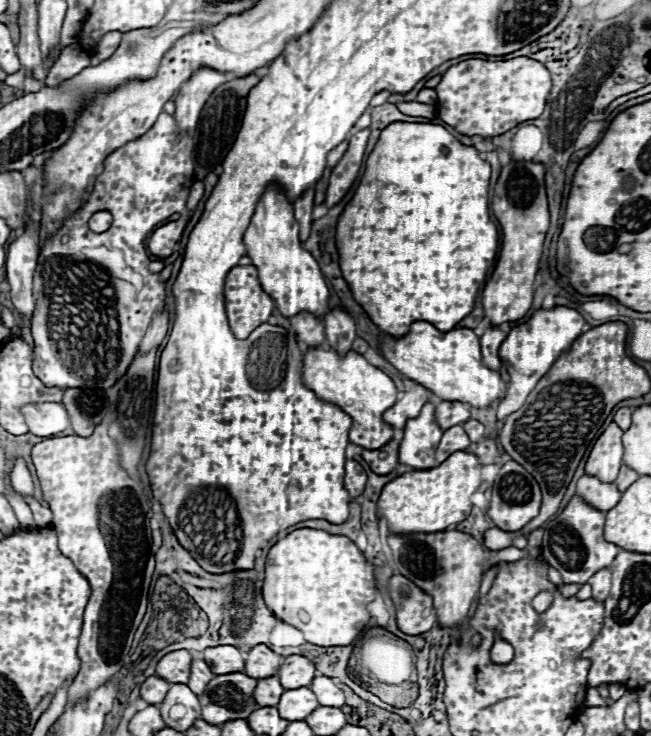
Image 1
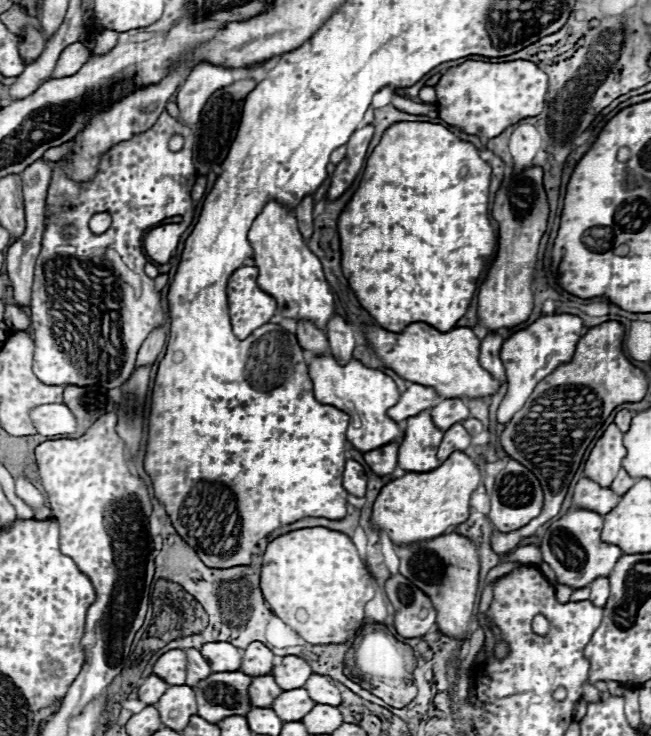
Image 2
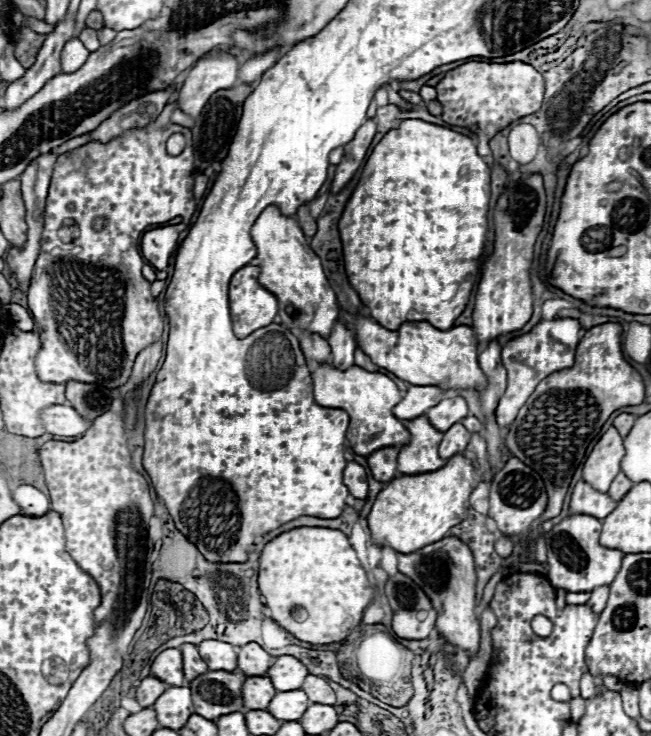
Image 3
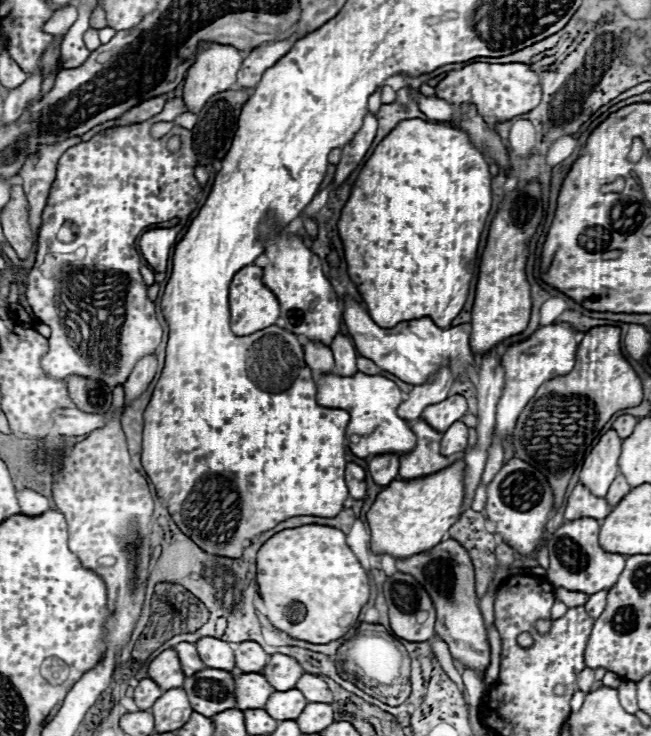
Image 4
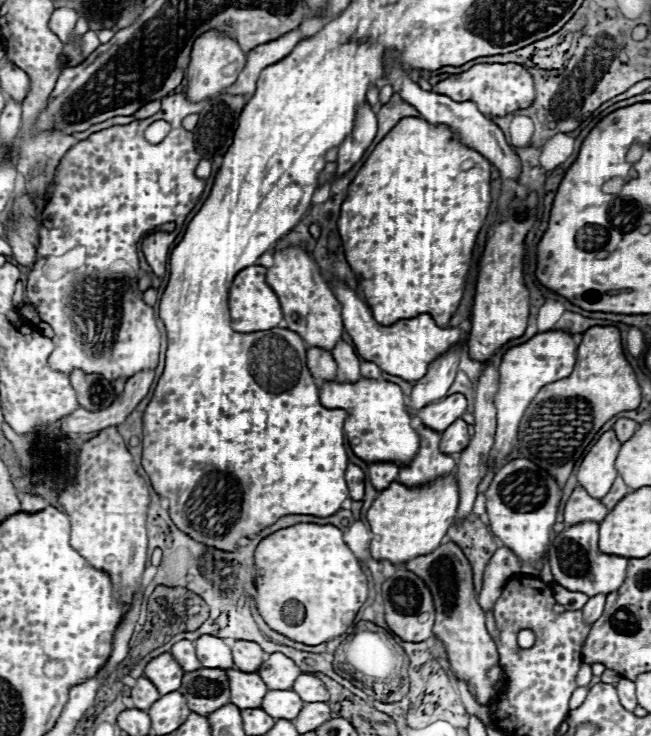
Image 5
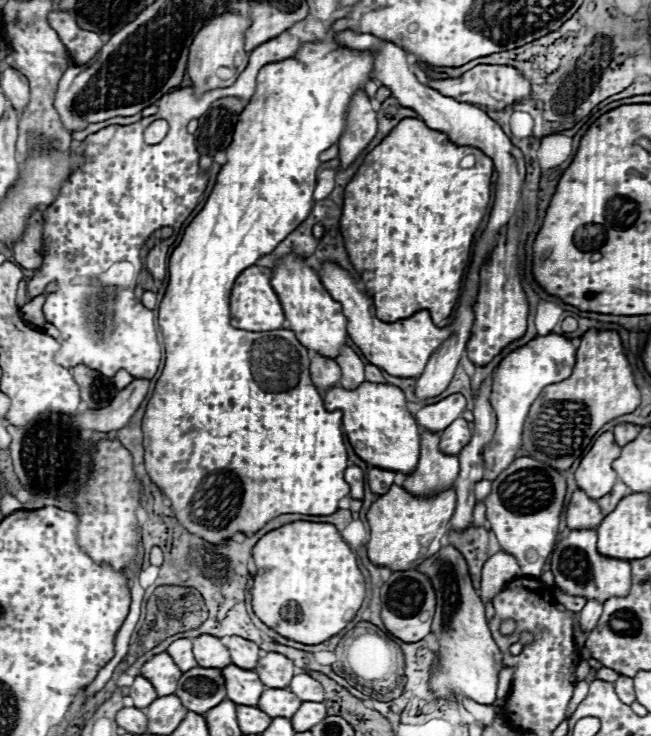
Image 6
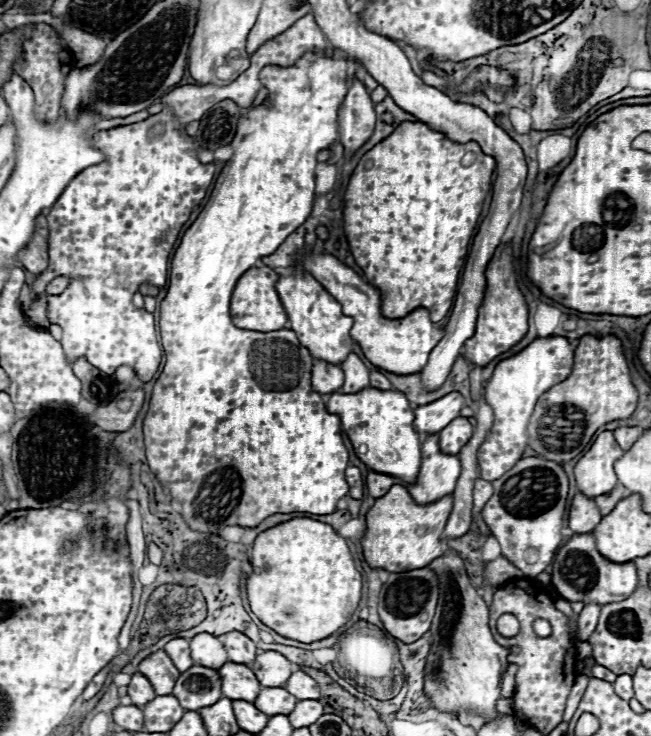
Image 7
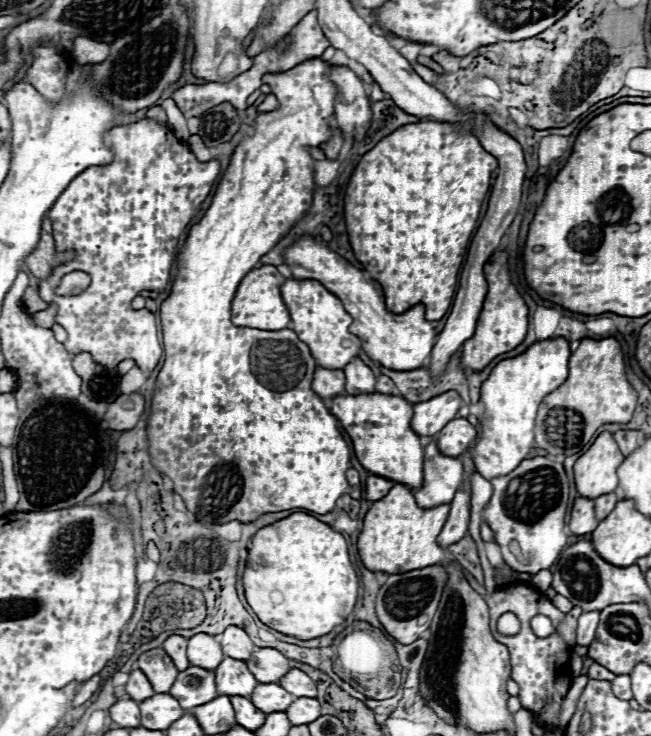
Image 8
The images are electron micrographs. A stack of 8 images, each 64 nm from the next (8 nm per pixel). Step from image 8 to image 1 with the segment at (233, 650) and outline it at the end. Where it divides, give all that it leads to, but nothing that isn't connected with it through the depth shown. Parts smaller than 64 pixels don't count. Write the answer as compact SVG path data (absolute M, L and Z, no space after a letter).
M260 644L248 652L244 672L248 672L248 676L252 676L256 680L276 676L278 668L280 668L280 660L282 660L282 656L278 656L276 652L272 652L270 648Z

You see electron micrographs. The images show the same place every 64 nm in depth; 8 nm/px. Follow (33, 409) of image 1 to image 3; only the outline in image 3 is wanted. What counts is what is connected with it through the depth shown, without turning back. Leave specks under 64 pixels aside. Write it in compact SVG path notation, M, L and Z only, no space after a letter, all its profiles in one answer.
M64 404L44 408L40 418L46 434L58 434L58 436L78 436L92 426L90 420L84 420L72 406Z

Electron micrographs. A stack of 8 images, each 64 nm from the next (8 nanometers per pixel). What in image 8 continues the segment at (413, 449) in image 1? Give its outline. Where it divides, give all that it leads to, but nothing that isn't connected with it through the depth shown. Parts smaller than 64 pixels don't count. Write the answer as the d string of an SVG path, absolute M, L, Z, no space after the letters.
M432 440L424 448L424 480L414 498L420 508L434 508L448 504L454 492L462 484L462 462L452 456L440 456L436 442Z

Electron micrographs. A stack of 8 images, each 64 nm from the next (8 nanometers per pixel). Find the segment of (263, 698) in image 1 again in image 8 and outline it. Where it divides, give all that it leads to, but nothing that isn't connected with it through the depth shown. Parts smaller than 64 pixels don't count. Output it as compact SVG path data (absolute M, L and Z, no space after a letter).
M224 658L222 664L214 672L216 672L216 686L222 696L250 698L254 688L258 686L256 678L248 670L246 662L242 662L242 660Z

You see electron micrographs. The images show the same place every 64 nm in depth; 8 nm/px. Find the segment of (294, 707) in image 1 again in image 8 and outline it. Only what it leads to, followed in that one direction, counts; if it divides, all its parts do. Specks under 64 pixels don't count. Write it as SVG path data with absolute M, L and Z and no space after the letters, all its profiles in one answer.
M258 684L250 700L252 704L256 704L256 708L268 714L268 712L286 712L288 706L294 702L294 696L290 692L284 692L280 684Z

